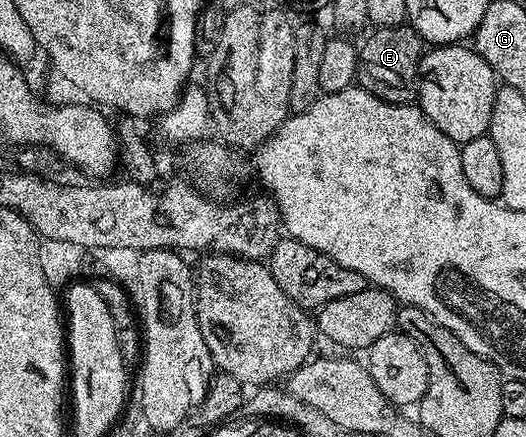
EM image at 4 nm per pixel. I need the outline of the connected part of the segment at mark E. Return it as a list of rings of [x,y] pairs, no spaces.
[[[377,27],[374,35],[357,52],[356,82],[367,93],[388,103],[412,104],[417,97],[417,67],[421,64],[423,40],[412,27]]]

